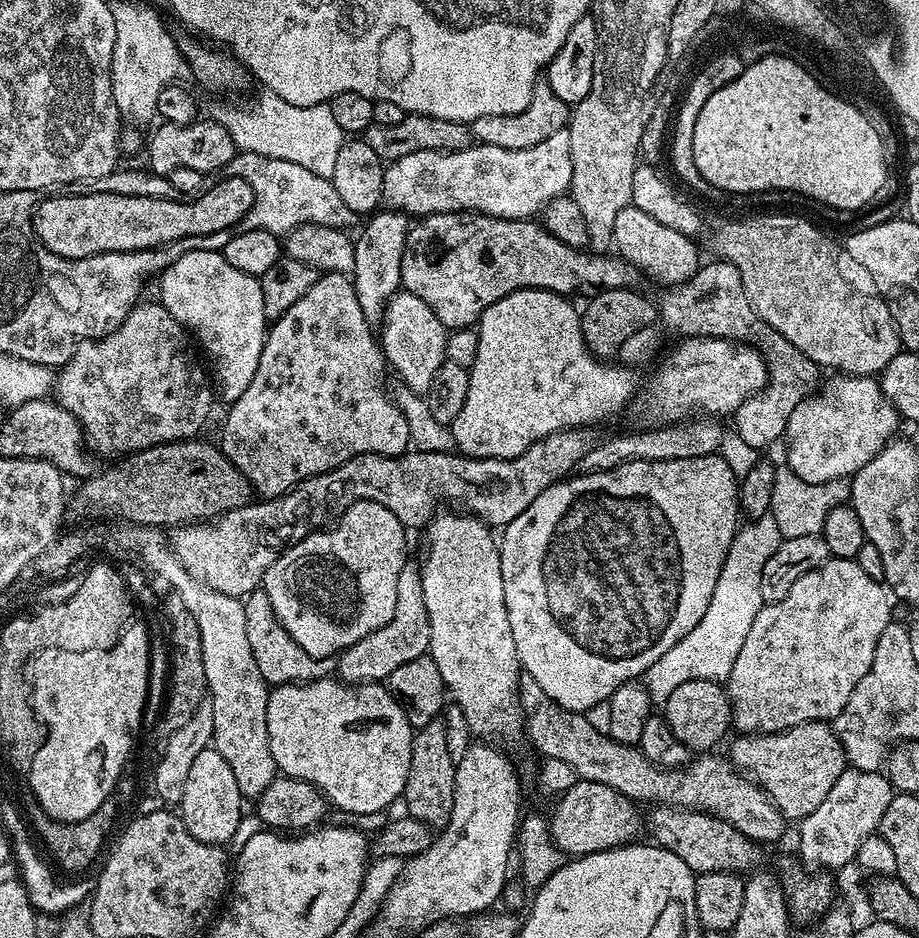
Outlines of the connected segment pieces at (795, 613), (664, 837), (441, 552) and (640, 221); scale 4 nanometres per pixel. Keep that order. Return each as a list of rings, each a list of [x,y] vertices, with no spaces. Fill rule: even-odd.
[[[830,558],[822,567],[802,574],[802,578],[798,578],[798,582],[790,586],[790,594],[786,594],[782,602],[765,604],[758,610],[758,618],[754,618],[754,623],[746,633],[746,642],[742,642],[742,650],[738,650],[738,658],[734,658],[734,666],[726,681],[728,701],[732,704],[731,727],[740,734],[767,734],[784,732],[787,728],[793,728],[811,720],[835,721],[837,714],[846,706],[846,702],[850,702],[850,694],[854,694],[854,686],[858,686],[858,682],[866,678],[874,662],[874,649],[878,647],[878,638],[882,638],[882,630],[886,630],[886,626],[893,623],[891,603],[893,604],[893,601],[890,599],[887,587],[881,581],[867,576],[862,571],[862,566],[858,566],[855,560]]]
[[[656,806],[653,809],[653,812],[649,816],[647,813],[646,816],[646,832],[653,836],[649,837],[659,847],[670,850],[670,854],[678,854],[678,858],[682,858],[682,862],[686,862],[686,866],[690,866],[690,870],[694,874],[701,872],[735,872],[737,874],[744,874],[757,867],[757,841],[751,840],[748,836],[743,836],[737,828],[730,826],[730,822],[726,822],[717,816],[711,816],[709,812],[698,812],[691,808]]]
[[[448,510],[452,512],[441,511],[432,517],[427,525],[428,532],[428,553],[425,554],[424,560],[420,564],[420,581],[422,582],[422,596],[426,602],[426,610],[430,618],[430,642],[428,643],[427,655],[431,656],[434,666],[442,673],[442,682],[445,684],[447,691],[454,695],[454,702],[465,715],[466,722],[469,723],[469,730],[473,737],[479,738],[484,742],[499,742],[501,745],[512,744],[516,739],[521,739],[522,729],[524,727],[524,718],[520,711],[520,702],[518,691],[520,688],[520,659],[518,650],[514,646],[514,634],[510,630],[510,618],[506,610],[506,594],[502,590],[502,562],[500,561],[500,545],[497,537],[492,537],[493,529],[480,520],[463,510]]]
[[[634,205],[624,207],[614,220],[612,243],[623,259],[635,266],[647,279],[649,276],[650,279],[657,280],[660,286],[683,284],[694,275],[701,263],[700,256],[696,253],[697,241],[693,237],[662,226]]]

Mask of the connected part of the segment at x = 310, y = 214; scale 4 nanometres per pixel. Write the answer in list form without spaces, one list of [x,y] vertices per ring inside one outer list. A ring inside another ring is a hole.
[[[240,152],[239,155],[246,158],[248,162],[252,160],[252,164],[260,164],[260,190],[264,192],[264,196],[262,196],[262,220],[260,220],[262,230],[283,237],[306,223],[343,229],[348,226],[344,224],[354,220],[354,214],[348,209],[346,202],[342,202],[342,198],[338,198],[338,190],[334,190],[329,177],[314,174],[310,170],[306,170],[306,166],[298,166],[295,162],[286,162],[282,158],[266,158],[262,154],[254,154],[253,152]]]

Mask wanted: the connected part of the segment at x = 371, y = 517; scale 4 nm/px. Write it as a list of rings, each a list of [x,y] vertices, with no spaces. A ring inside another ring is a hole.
[[[356,500],[354,506],[342,513],[335,526],[309,532],[306,538],[286,549],[273,562],[263,578],[262,590],[270,598],[277,622],[298,646],[302,646],[302,650],[306,650],[306,654],[316,660],[335,657],[394,618],[398,574],[402,574],[402,566],[406,563],[404,535],[404,525],[390,514],[390,510],[386,510],[386,506],[378,506],[378,502],[369,500]]]

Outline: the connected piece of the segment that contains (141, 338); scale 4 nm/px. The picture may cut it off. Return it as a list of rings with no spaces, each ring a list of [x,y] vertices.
[[[144,303],[133,306],[113,332],[94,340],[83,340],[55,377],[56,403],[74,414],[74,418],[84,429],[87,447],[101,457],[112,456],[115,452],[135,454],[159,444],[174,444],[177,440],[199,437],[200,427],[207,422],[208,415],[212,412],[214,388],[209,373],[207,376],[203,366],[196,361],[197,349],[189,333],[184,325],[164,309],[163,304]]]

